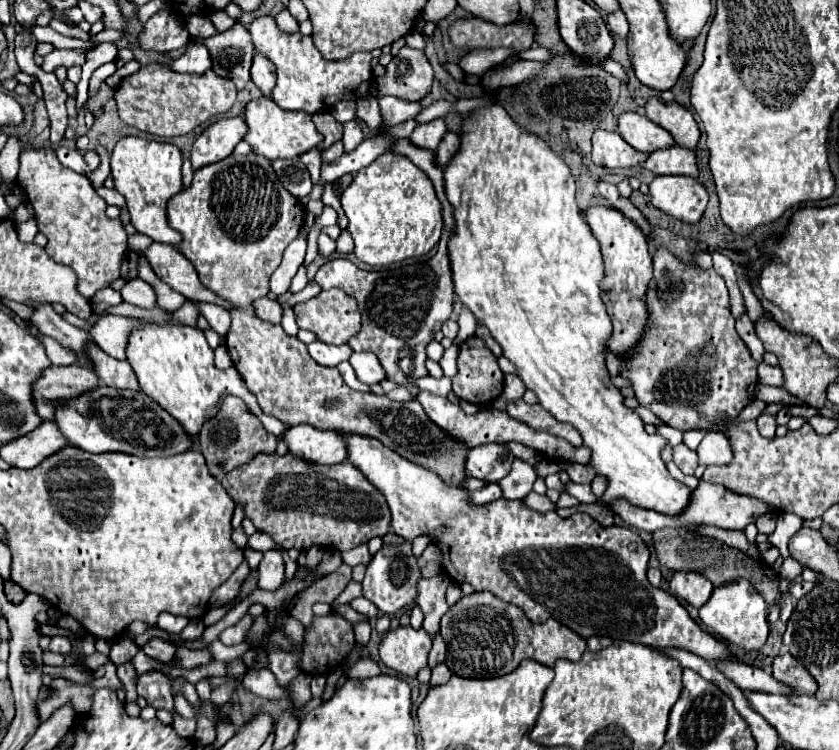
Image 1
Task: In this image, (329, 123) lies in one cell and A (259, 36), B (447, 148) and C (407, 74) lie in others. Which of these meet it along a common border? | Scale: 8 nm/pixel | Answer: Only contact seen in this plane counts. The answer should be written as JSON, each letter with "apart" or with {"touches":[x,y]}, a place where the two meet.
{"A":{"touches":[320,110]},"B":"apart","C":"apart"}

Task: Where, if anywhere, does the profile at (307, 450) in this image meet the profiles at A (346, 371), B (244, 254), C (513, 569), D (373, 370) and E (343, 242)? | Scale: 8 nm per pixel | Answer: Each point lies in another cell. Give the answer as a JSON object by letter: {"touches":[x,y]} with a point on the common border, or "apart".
{"A":"apart","B":{"touches":[313,426]},"C":{"touches":[344,443]},"D":"apart","E":"apart"}

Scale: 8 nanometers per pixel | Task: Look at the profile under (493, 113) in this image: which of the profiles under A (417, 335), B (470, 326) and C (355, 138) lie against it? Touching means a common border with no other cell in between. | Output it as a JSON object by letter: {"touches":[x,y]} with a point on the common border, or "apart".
{"A":{"touches":[453,232]},"B":{"touches":[472,312]},"C":"apart"}

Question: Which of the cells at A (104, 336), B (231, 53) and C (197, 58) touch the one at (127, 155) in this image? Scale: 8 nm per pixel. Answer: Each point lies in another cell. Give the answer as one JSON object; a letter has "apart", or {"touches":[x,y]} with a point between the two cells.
{"A":"apart","B":"apart","C":"apart"}

